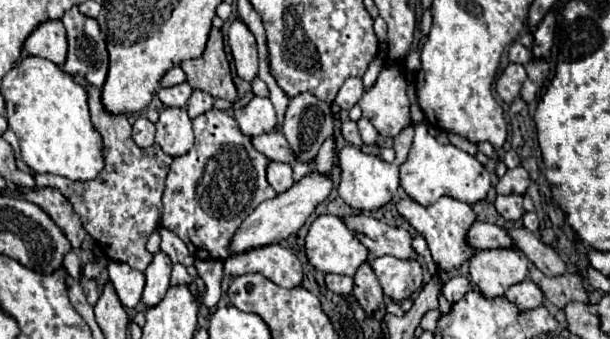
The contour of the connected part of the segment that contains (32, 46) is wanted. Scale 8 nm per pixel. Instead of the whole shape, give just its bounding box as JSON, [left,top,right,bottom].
[24,19,68,65]

